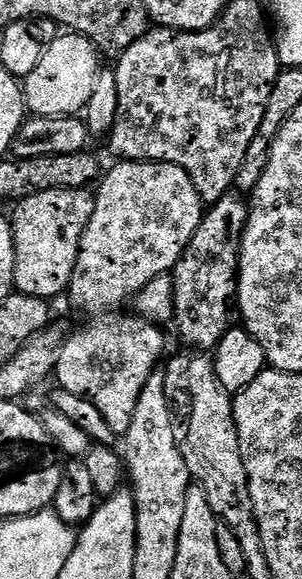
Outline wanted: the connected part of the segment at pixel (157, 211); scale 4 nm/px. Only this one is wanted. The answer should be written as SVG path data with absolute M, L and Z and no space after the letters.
M118 161L109 171L110 168L97 184L92 221L88 221L88 229L84 229L68 292L68 299L90 318L90 324L80 328L71 339L69 336L58 350L56 380L61 390L88 397L88 401L92 401L92 405L104 413L104 421L112 425L115 436L124 437L132 425L132 413L136 413L140 389L144 389L148 377L159 370L158 362L162 359L166 339L162 336L163 328L159 324L150 323L137 313L125 315L118 310L126 298L127 302L137 295L140 289L144 289L144 285L148 285L148 281L173 272L200 225L204 204L200 193L196 193L196 185L192 185L192 177L171 163Z

